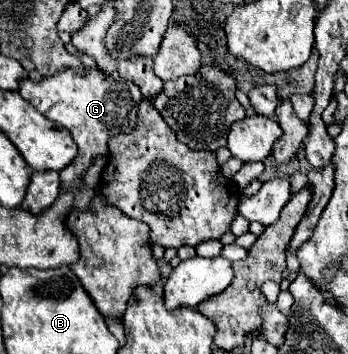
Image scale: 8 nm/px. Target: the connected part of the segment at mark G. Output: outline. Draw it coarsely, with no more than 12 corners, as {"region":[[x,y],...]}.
{"region":[[65,68],[19,94],[71,132],[61,188],[87,210],[81,176],[135,126],[139,86],[119,72]]}

